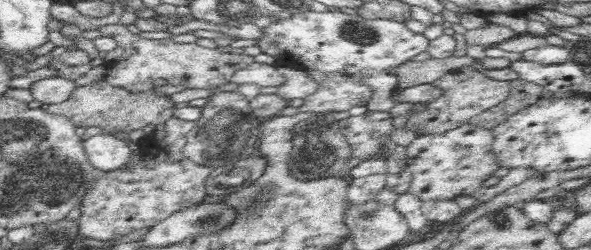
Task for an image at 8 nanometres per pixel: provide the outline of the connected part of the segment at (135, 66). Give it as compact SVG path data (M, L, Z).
M123 24L99 27L102 37L111 37L124 48L120 61L108 64L105 79L110 85L118 86L134 93L154 91L158 94L174 95L185 89L206 89L220 87L231 81L236 70L254 62L252 56L223 53L217 49L205 48L194 43L175 42L172 37L152 40L132 34Z

